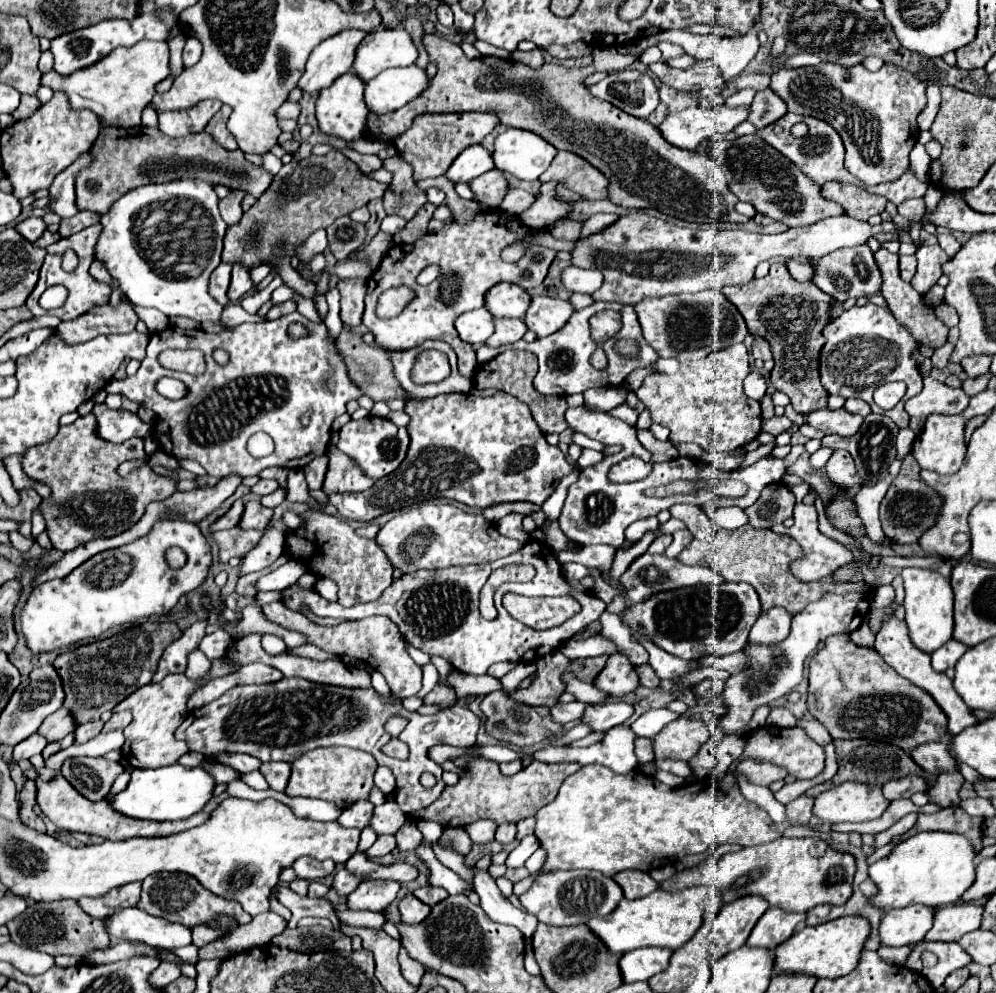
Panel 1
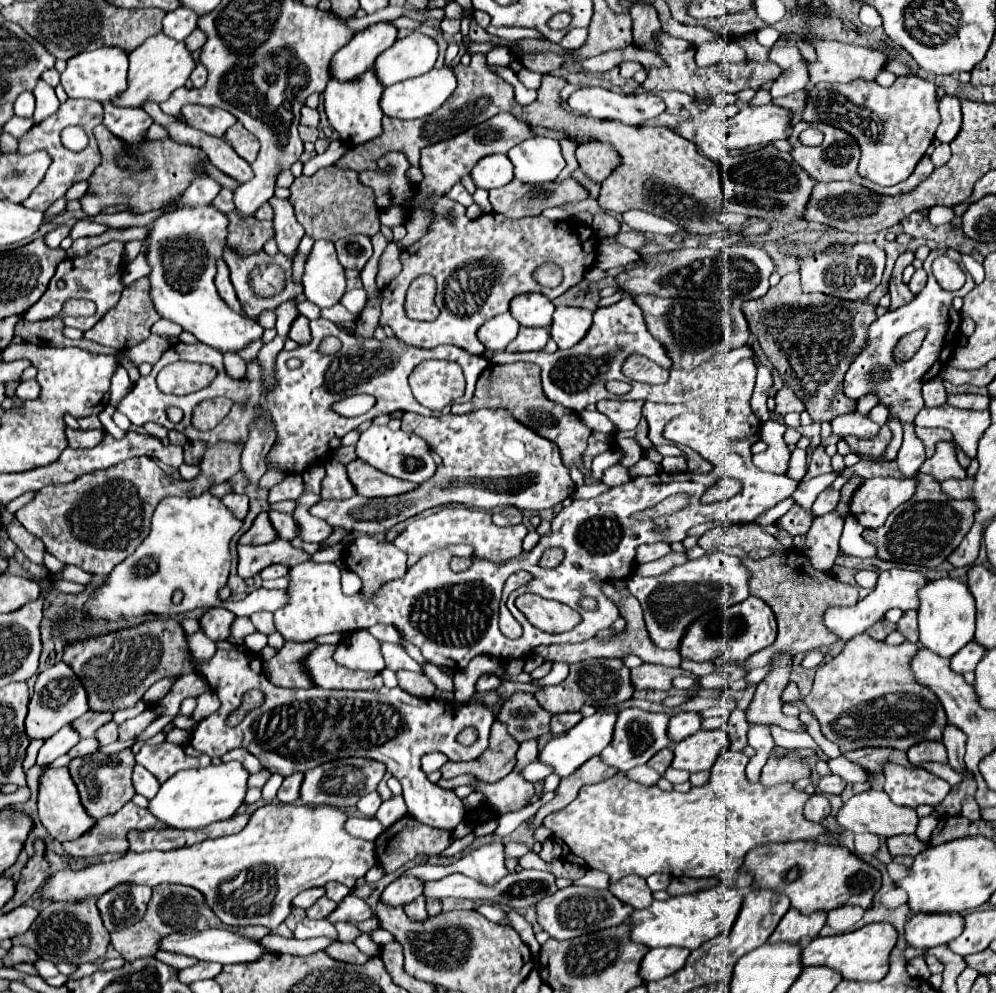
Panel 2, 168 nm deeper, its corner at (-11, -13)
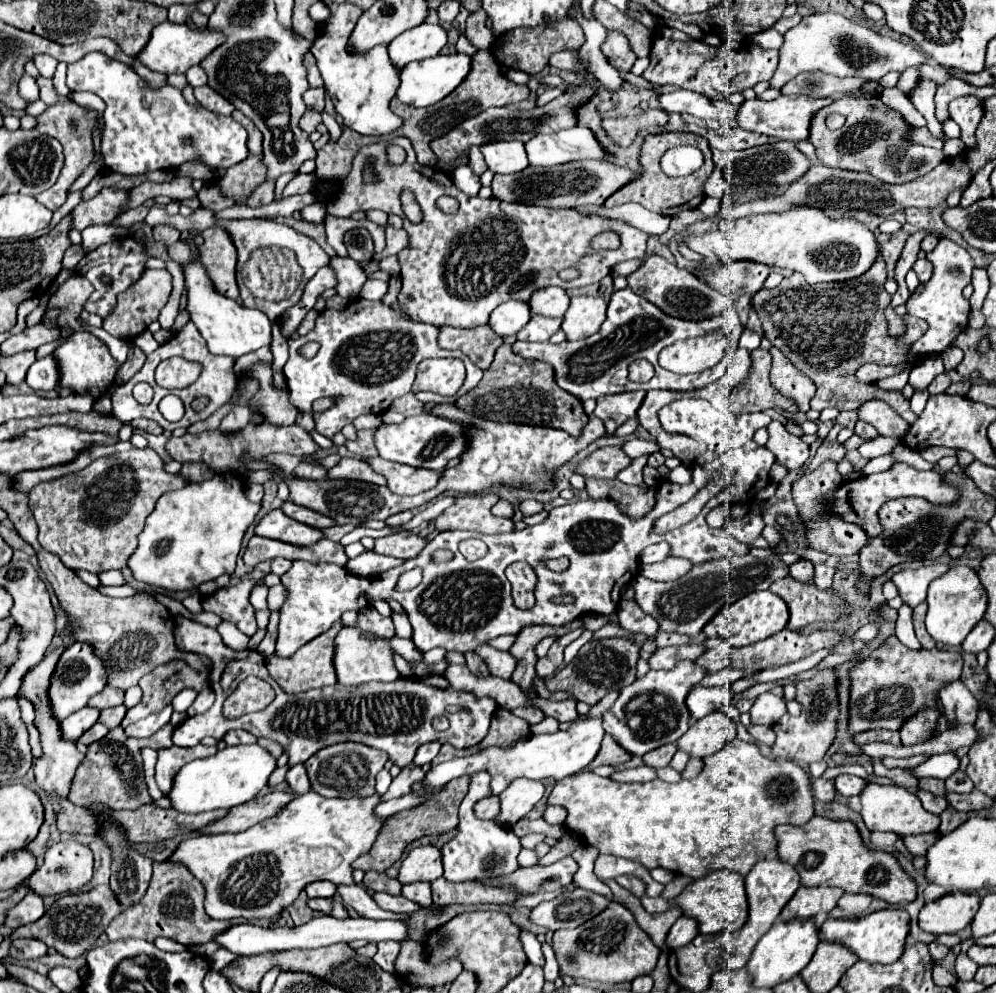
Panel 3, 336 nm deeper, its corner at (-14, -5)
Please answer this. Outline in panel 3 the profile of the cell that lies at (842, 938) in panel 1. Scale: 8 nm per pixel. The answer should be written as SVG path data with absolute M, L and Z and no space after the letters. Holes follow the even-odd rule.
M884 909L884 911L876 911L864 917L856 917L856 919L826 919L824 925L820 927L820 939L826 943L840 943L852 949L862 961L890 965L904 951L908 923L910 923L910 917L902 909Z

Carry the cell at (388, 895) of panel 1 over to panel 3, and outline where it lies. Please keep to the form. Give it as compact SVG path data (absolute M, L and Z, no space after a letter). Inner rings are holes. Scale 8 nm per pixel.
M418 847L408 853L408 857L400 865L398 881L402 885L416 883L416 881L434 881L442 877L442 857L436 847Z

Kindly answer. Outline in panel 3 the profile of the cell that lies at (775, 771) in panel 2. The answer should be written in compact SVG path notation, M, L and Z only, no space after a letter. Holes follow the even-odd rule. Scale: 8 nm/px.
M826 669L818 673L810 681L800 681L796 683L798 695L796 701L802 703L802 715L792 717L784 715L778 723L772 725L776 733L776 741L772 745L772 755L776 759L788 759L788 761L804 761L804 763L814 763L820 761L834 741L836 735L836 715L838 715L838 697L836 697L836 677L832 669Z

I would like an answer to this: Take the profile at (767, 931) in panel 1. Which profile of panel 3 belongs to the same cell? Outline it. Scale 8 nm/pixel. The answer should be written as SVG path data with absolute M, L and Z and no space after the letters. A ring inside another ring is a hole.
M800 887L794 897L786 903L786 907L780 913L782 921L792 921L792 919L810 919L816 917L818 913L830 913L838 899L842 897L842 889L834 887Z

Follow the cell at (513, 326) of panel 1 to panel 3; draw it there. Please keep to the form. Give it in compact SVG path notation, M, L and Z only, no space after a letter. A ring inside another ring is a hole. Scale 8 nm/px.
M532 315L532 319L518 331L520 341L548 341L558 329L562 319L550 319L542 315Z

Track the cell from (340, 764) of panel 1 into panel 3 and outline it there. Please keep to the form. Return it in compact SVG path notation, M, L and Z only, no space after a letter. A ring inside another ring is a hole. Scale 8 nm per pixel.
M338 743L318 751L306 761L310 785L324 797L368 797L374 795L374 777L384 769L388 755L362 743Z

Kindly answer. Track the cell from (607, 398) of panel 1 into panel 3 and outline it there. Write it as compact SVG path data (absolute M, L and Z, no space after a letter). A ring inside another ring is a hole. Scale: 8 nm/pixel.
M646 391L602 395L596 399L598 405L594 409L594 415L604 421L606 431L612 435L624 421L636 417L636 411L638 411L644 395L646 395Z

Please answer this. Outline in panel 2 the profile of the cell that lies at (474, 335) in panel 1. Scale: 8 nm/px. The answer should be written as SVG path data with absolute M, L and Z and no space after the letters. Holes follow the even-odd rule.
M501 313L479 329L479 339L489 351L505 351L505 347L515 339L519 327L521 325L517 323L517 319L513 319L511 313Z

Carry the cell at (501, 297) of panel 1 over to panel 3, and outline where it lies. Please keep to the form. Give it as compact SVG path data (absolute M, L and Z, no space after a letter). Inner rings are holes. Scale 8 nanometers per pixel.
M542 287L534 291L534 295L528 301L532 313L538 313L544 317L564 317L568 303L570 303L570 297L562 287Z

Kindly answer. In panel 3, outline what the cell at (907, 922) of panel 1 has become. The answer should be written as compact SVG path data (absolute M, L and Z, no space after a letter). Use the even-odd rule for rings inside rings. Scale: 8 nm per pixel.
M952 893L944 895L932 903L926 903L918 915L918 925L922 931L932 935L958 933L968 927L980 907L978 895Z

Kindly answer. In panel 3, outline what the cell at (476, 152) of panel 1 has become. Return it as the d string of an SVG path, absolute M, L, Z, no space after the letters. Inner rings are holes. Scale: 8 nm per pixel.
M496 141L480 147L484 161L494 173L518 173L528 165L524 145L520 141Z

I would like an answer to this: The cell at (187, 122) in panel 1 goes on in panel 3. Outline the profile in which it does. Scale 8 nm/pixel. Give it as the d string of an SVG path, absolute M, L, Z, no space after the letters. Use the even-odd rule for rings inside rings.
M208 85L194 89L194 97L198 99L198 103L200 103L204 109L214 111L214 113L218 113L218 115L232 115L232 111L236 109L230 101L226 101L222 95L218 95L216 91L212 91Z

